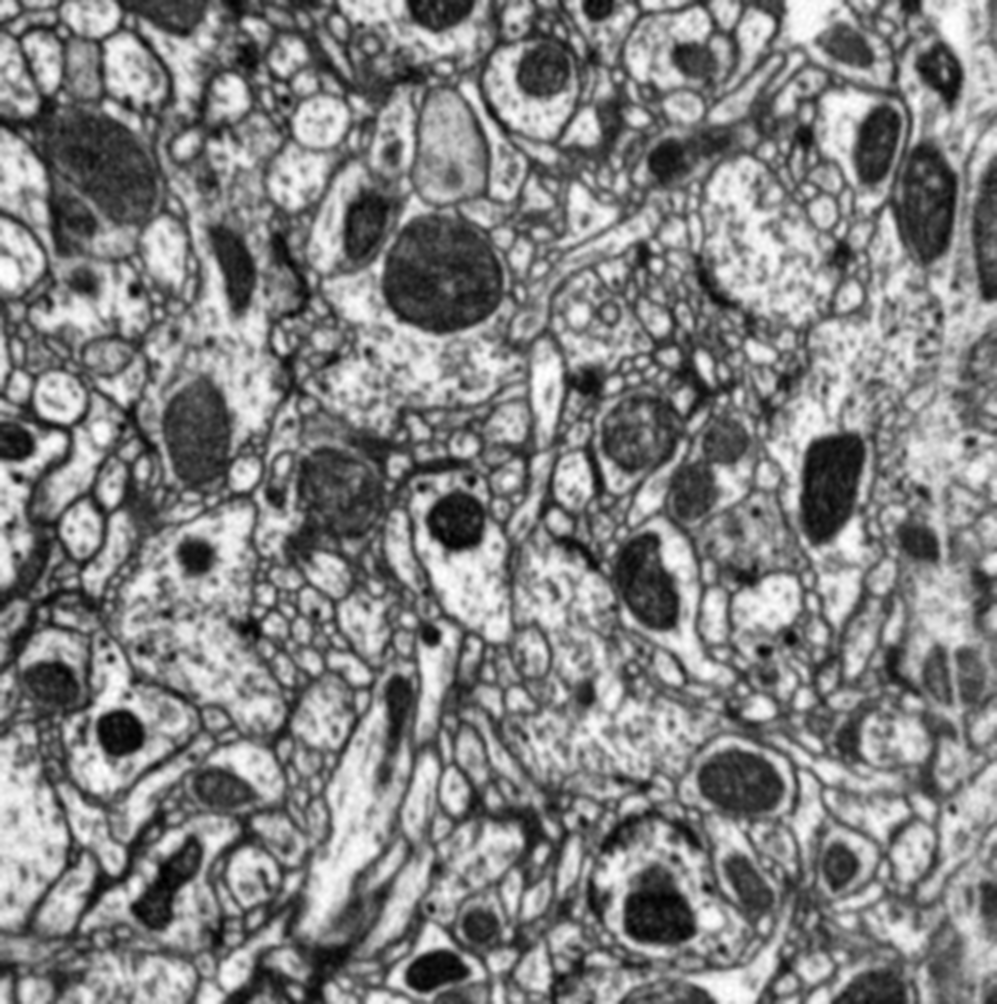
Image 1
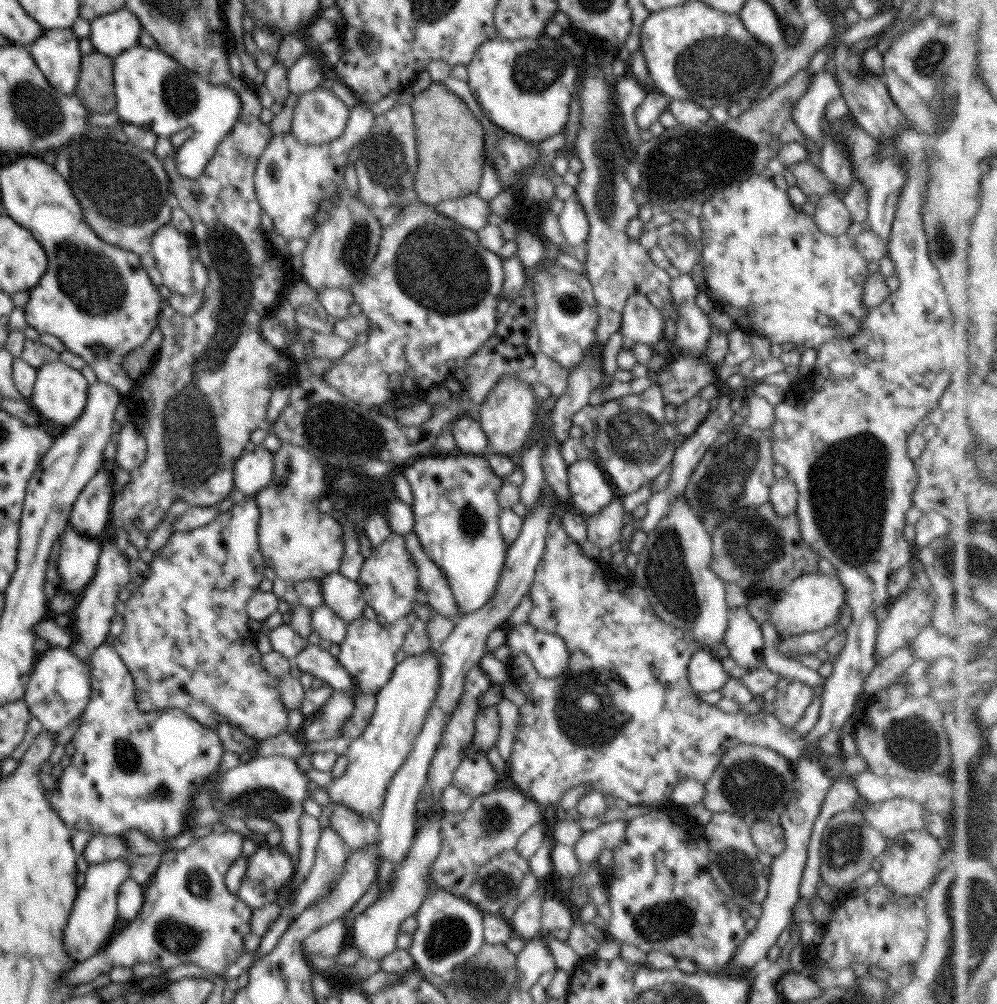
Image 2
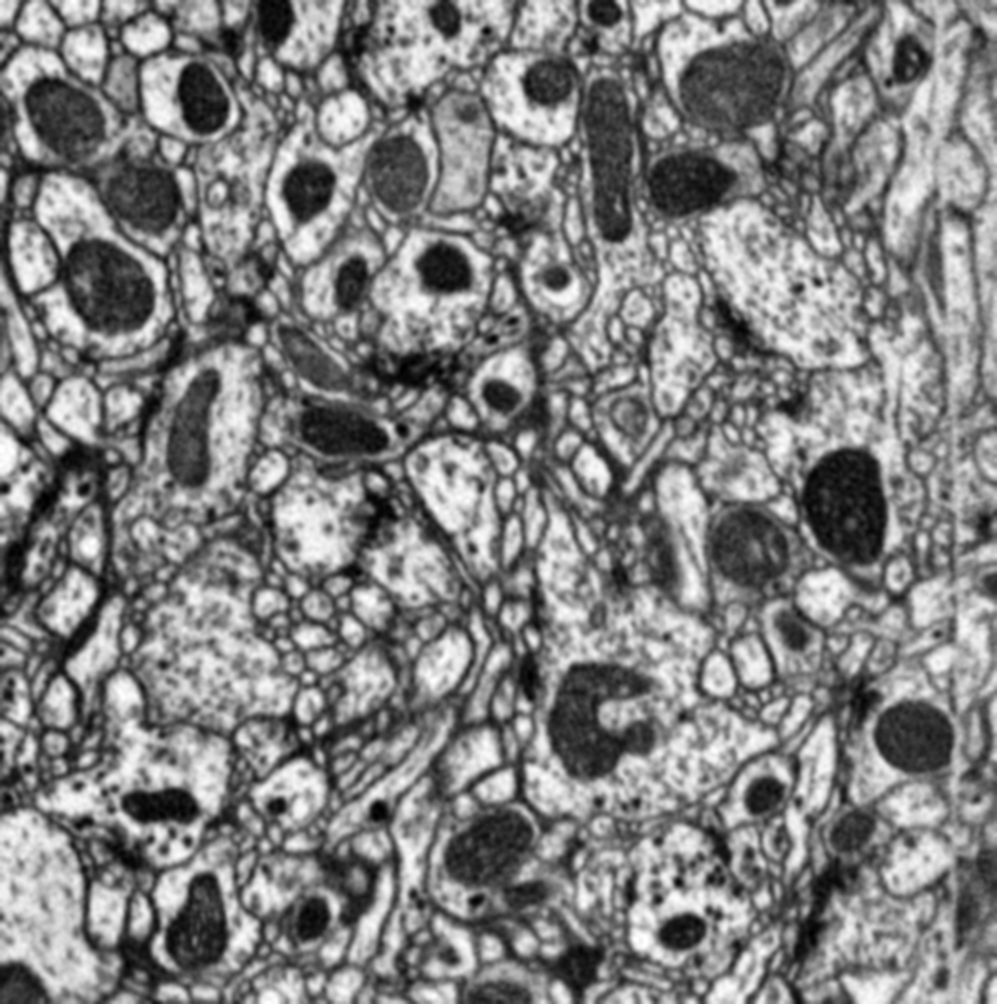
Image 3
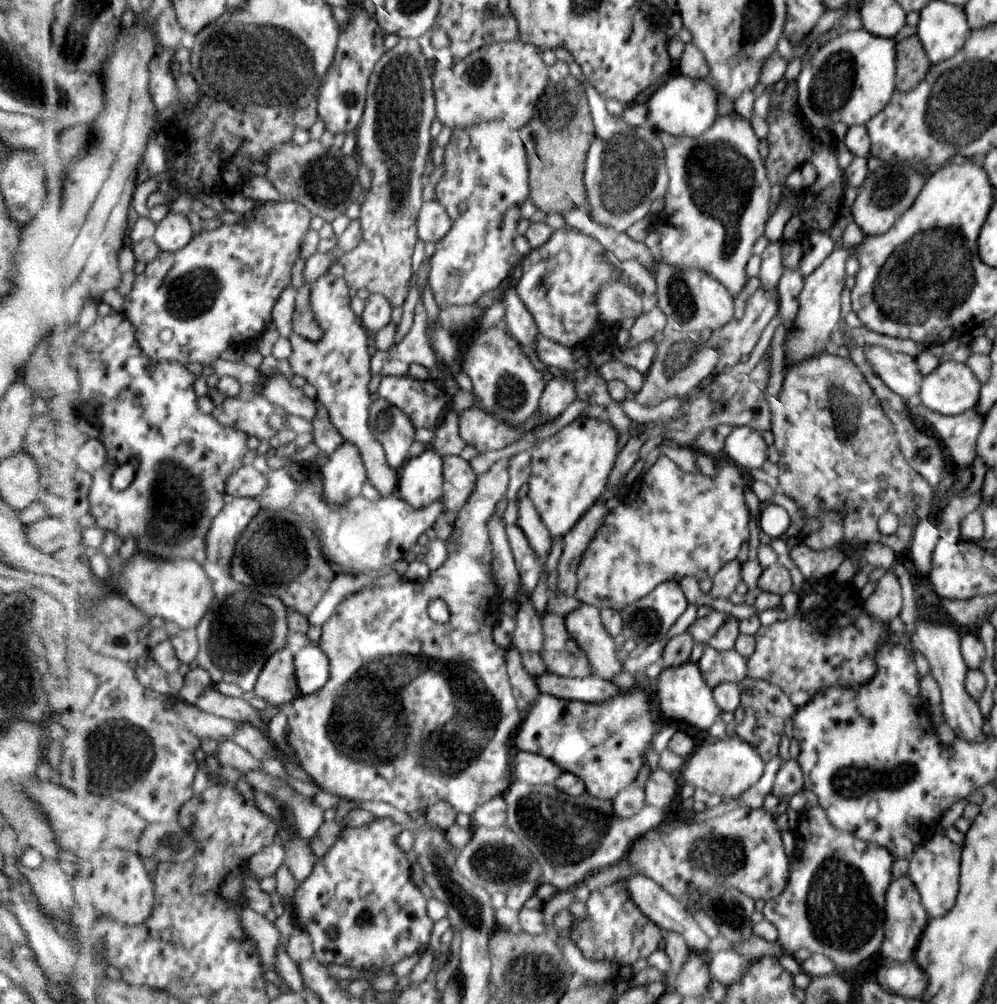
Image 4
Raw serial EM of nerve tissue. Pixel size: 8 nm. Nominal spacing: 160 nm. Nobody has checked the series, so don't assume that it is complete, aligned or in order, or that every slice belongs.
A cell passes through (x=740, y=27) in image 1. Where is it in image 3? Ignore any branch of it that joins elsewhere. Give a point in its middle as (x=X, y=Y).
(x=755, y=14)

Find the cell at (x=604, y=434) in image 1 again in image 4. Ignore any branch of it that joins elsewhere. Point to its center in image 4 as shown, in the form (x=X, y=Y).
(x=391, y=429)

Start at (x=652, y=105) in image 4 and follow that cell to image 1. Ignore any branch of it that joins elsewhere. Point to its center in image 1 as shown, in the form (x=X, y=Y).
(x=321, y=124)

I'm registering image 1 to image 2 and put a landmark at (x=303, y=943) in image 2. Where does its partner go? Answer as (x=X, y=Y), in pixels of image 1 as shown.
(x=298, y=958)

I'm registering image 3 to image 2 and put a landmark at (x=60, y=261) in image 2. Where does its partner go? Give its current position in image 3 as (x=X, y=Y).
(x=72, y=265)

